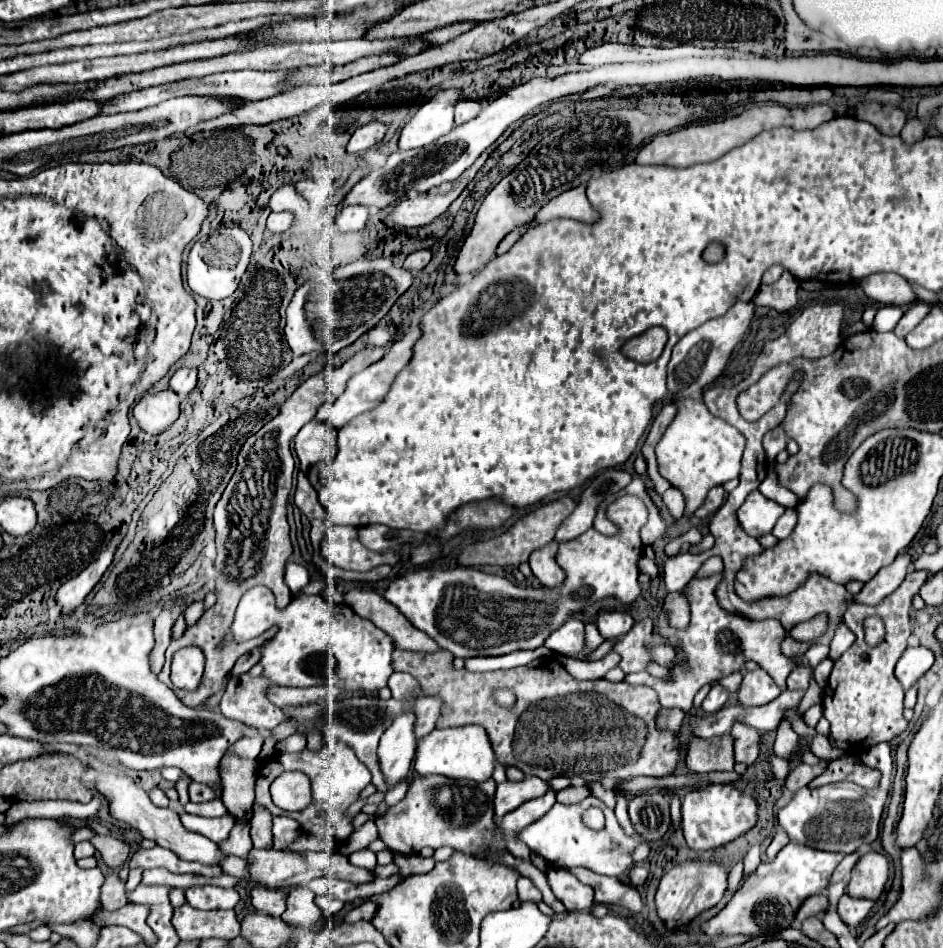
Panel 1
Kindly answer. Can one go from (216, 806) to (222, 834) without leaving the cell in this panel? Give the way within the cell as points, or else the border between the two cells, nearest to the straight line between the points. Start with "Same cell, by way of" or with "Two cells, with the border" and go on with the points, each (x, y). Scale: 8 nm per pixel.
Two cells, with the border (181, 810), (186, 811), (188, 814), (195, 814), (196, 816), (205, 816), (210, 818), (225, 816), (229, 813)

